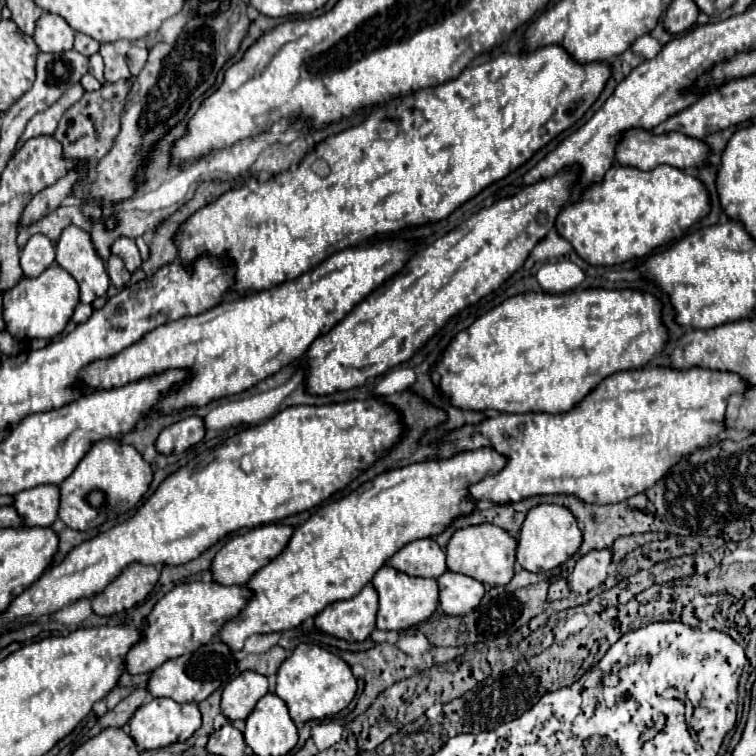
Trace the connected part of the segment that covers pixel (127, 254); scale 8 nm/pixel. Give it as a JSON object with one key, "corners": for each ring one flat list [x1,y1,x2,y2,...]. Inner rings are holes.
{"corners":[[128,237,116,239,116,243,112,245,112,253,118,255,118,257,124,261,124,265,126,265,126,269,128,269,130,273,134,273,134,271,142,265,138,247,136,247,136,243,134,243,132,239,128,239]]}

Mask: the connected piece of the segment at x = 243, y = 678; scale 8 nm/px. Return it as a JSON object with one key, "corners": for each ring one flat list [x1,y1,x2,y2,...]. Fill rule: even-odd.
{"corners":[[244,671,224,687,220,703,222,713,230,721,236,719,244,721,252,713,258,699,262,699,266,693,268,693,268,679,256,671]]}

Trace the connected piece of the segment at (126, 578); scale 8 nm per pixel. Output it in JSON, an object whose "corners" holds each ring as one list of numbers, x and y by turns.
{"corners":[[132,563,104,591,92,599,92,611,98,615,114,615,132,609,154,589,160,573,154,565]]}

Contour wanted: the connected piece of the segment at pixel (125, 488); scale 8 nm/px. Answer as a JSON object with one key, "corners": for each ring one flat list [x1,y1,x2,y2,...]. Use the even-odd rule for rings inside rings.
{"corners":[[102,439,90,447,84,459,78,463,74,473,60,485,60,511,58,517,70,527,78,531,94,529,106,523,110,517,118,517,144,497,152,483,152,465,142,459,142,455,130,447,122,445,114,439],[100,491,100,509,92,503,92,493]]}

